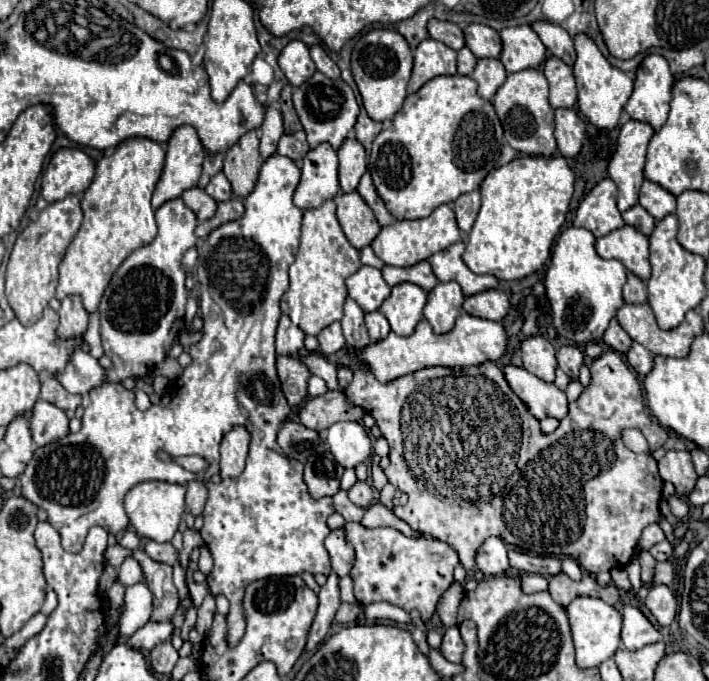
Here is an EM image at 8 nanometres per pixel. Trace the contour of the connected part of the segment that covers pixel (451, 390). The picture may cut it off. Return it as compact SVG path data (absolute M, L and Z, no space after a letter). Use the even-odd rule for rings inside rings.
M606 350L598 356L590 366L590 374L590 384L578 400L568 404L568 414L552 434L540 430L538 420L514 394L494 362L482 362L470 370L430 366L400 376L390 384L378 382L368 370L358 370L344 392L352 404L362 406L374 416L382 436L388 440L390 464L384 468L384 474L392 486L408 496L408 502L394 506L392 512L414 530L434 534L450 544L460 554L460 562L468 572L474 568L474 554L482 540L498 536L530 554L572 556L586 572L598 574L608 572L612 566L626 566L642 528L660 518L664 482L658 476L656 460L650 454L630 452L622 444L620 430L642 430L650 450L666 444L668 430L650 420L636 374L618 352ZM506 494L510 494L510 514L504 508Z

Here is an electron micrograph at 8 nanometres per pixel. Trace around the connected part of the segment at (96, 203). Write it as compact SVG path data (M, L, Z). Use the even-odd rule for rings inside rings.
M126 138L114 148L114 154L98 160L96 176L80 200L84 220L68 244L58 268L58 300L70 294L80 294L84 308L88 312L96 312L102 292L118 264L122 264L134 248L148 244L156 236L156 220L150 198L158 176L162 174L164 156L166 148L160 142L150 138Z

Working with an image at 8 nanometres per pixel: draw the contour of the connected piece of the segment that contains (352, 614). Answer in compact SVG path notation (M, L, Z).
M342 602L338 612L336 612L336 622L340 624L348 624L348 622L354 622L358 618L358 614L362 612L360 604L348 604L348 602Z

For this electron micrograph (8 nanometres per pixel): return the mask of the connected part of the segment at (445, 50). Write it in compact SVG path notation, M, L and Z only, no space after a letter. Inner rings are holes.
M422 40L414 50L414 68L408 82L408 94L414 94L428 80L444 74L456 74L456 52L438 40Z

